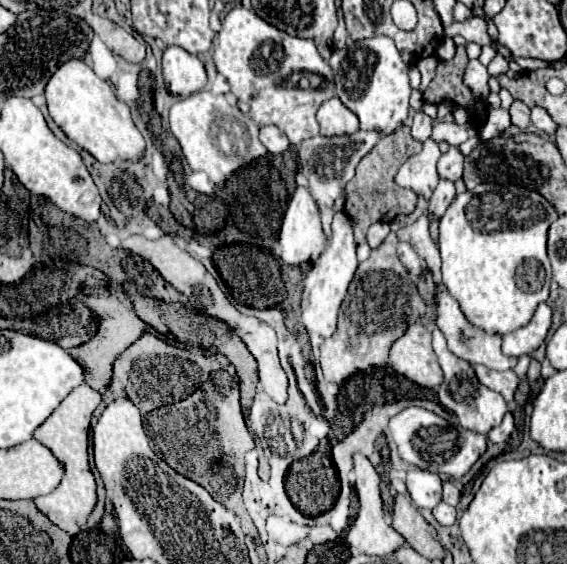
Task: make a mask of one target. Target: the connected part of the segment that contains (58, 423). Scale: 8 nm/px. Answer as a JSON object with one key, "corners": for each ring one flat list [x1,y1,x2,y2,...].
{"corners":[[81,384,75,390,71,390,61,400,57,410,33,432,33,438,39,440,43,446,47,446,65,470,59,486,51,494,35,498,35,506,55,526,69,532,71,536,75,536,81,530,81,526,87,522,87,518,89,518,89,514,91,514,91,510,95,508,95,502,97,502,95,478,89,470,89,458,87,458,87,436,89,436,91,414,99,406,99,402,101,402,101,392,89,388,87,384]]}

